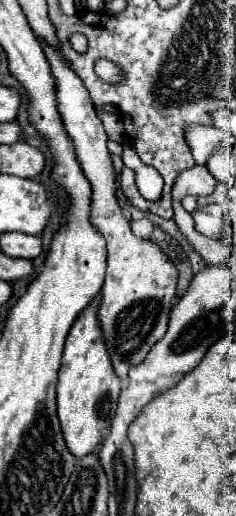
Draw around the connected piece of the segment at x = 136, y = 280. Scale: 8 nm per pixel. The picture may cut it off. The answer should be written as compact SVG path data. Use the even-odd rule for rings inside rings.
M41 41L45 55L51 63L55 83L57 83L57 103L59 113L63 117L65 129L73 139L77 159L83 167L85 177L93 187L93 207L91 207L91 223L103 233L107 241L107 275L101 291L101 307L99 319L105 333L107 349L111 353L115 373L125 379L129 369L139 365L149 349L165 335L169 313L173 307L173 299L177 297L177 277L179 271L171 257L153 241L145 241L137 237L131 229L131 221L119 209L115 191L117 177L111 155L107 151L107 133L101 121L95 115L95 107L91 105L89 93L79 81L79 77L63 63L63 59L49 49Z

